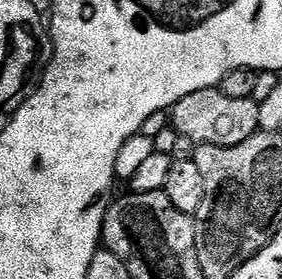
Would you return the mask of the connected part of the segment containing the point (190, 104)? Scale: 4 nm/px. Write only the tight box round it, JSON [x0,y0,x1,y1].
[169,87,259,147]

